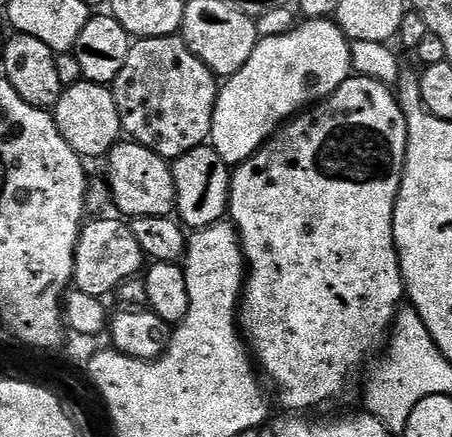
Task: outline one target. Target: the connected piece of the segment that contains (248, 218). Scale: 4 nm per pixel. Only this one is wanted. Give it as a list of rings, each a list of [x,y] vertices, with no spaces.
[[[359,74],[342,82],[328,98],[289,120],[263,143],[255,155],[233,168],[228,215],[241,237],[242,253],[248,264],[244,292],[240,297],[240,331],[257,366],[261,370],[263,367],[267,377],[282,390],[282,403],[294,410],[291,412],[313,412],[310,411],[313,407],[322,407],[325,403],[332,402],[337,395],[344,394],[350,374],[369,355],[377,356],[387,346],[388,336],[406,295],[406,285],[402,281],[402,266],[398,260],[398,246],[394,244],[394,210],[405,168],[406,114],[401,111],[395,92],[387,84]]]

